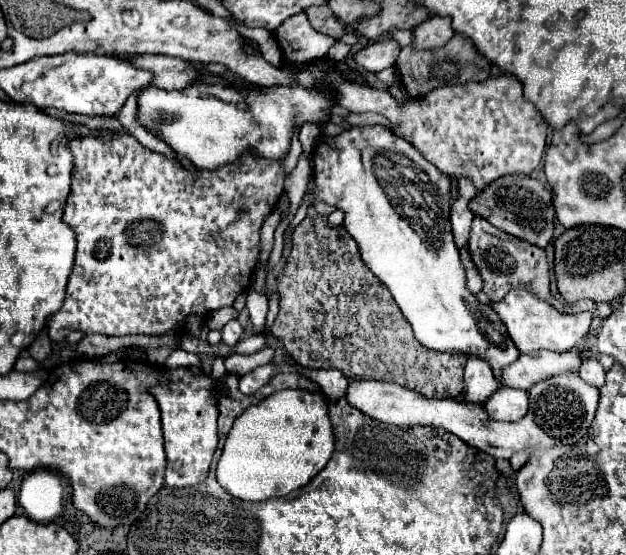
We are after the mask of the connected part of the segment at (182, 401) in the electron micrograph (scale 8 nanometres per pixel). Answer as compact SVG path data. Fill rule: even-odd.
M175 368L169 370L171 376L167 376L167 384L157 384L149 392L155 396L159 410L161 410L161 424L163 424L164 449L167 454L167 470L165 470L164 484L167 488L183 488L191 484L199 484L207 478L209 464L213 460L213 452L217 448L217 400L213 396L213 386L203 376L193 376L187 368Z

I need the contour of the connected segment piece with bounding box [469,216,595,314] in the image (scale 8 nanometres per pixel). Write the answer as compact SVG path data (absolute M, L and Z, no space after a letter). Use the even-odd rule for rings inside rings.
M481 216L473 218L471 238L469 238L469 252L471 252L471 258L473 258L481 278L485 282L483 292L493 302L501 300L513 288L525 288L525 290L533 292L535 296L539 296L541 300L555 306L559 312L567 312L567 314L577 314L577 312L583 312L583 310L595 312L595 302L593 300L581 300L579 304L571 304L571 306L563 304L563 302L557 302L549 292L549 264L547 264L545 250L539 248L539 246L533 246L529 242L523 242L519 238L513 238L511 234L505 234L503 230L495 228L493 224L489 224Z

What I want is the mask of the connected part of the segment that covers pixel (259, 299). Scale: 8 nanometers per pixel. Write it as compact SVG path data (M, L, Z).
M249 290L247 292L247 308L251 318L257 318L257 322L253 322L255 328L263 328L265 326L265 316L267 316L267 298L261 292Z

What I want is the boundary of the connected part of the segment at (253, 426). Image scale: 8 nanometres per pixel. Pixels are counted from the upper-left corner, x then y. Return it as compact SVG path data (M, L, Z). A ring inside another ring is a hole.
M281 390L257 406L247 408L229 430L217 462L217 482L235 498L259 502L285 496L305 486L325 464L335 448L327 400L321 392Z

